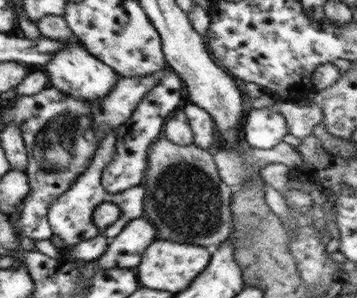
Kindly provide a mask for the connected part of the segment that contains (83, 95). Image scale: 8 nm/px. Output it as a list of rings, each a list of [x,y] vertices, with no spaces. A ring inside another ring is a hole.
[[[72,37],[64,42],[66,45],[60,51],[56,51],[56,55],[50,59],[50,62],[42,67],[50,78],[49,86],[74,96],[76,100],[98,102],[99,105],[100,100],[103,100],[109,92],[116,88],[116,82],[120,80],[119,74],[116,74],[115,70],[101,61],[99,57],[88,52],[78,39]]]

